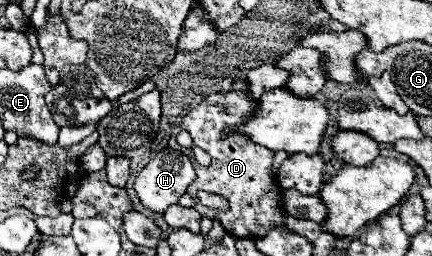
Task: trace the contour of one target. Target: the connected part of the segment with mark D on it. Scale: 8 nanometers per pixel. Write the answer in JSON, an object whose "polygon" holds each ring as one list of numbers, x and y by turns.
{"polygon":[[232,91,232,93,216,93,206,97,196,109,192,109,182,123,174,129,168,145,172,149,178,149,176,135,184,129,190,133,192,143,206,153,210,153,212,163,208,167,200,167,194,161,194,171,196,179,188,187,188,195,198,199,198,191,222,195,228,201,228,211,216,211,210,207,204,207,196,203,196,209,210,219,216,219,222,223,222,227,232,235,232,237,248,237,248,239,258,239,264,237,274,225,284,227,284,211,282,211,282,197,280,197,280,187,276,179,270,173,274,153,270,153,266,147,254,145,246,141,244,137,238,137,236,133,228,133,224,137,224,125,234,129,234,125,240,125,240,121,246,121,246,117,254,111,256,101,248,93]]}

